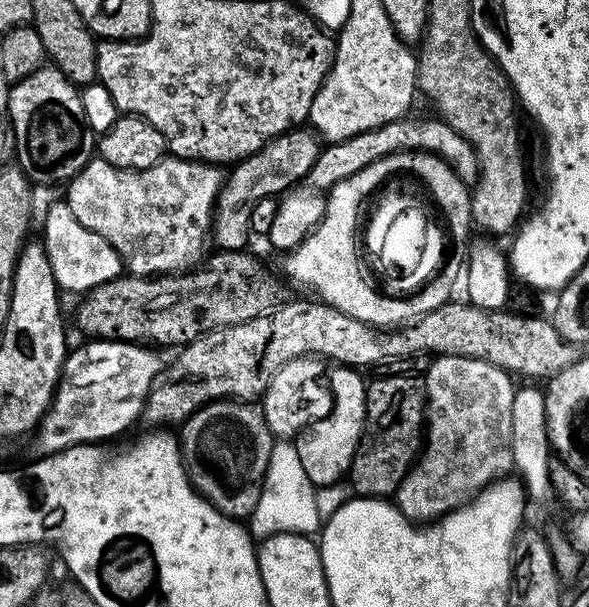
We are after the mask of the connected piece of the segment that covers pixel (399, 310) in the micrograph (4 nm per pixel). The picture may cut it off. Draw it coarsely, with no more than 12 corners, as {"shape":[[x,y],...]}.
{"shape":[[379,159],[328,190],[324,217],[284,256],[322,302],[388,329],[447,303],[467,255],[405,296],[367,283],[359,209],[390,177]]}

